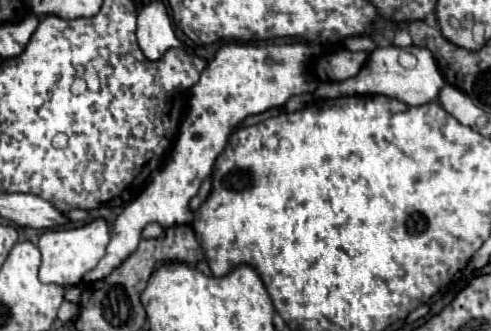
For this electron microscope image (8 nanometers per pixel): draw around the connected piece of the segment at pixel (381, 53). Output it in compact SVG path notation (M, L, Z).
M386 46L386 48L376 48L368 54L368 60L364 64L364 68L358 72L358 76L354 76L352 80L344 80L344 82L324 82L318 88L318 96L322 98L338 98L338 96L356 96L356 94L384 94L390 98L396 98L400 102L406 102L410 106L422 106L422 104L430 104L430 102L438 102L440 90L444 88L444 78L434 62L432 52L428 52L426 48L418 48L418 46L410 46L406 48L410 54L416 56L416 66L414 68L404 68L398 62L400 56L400 48L398 46Z

